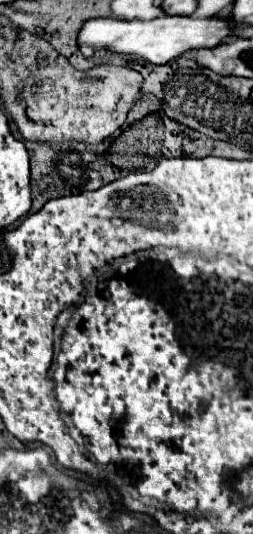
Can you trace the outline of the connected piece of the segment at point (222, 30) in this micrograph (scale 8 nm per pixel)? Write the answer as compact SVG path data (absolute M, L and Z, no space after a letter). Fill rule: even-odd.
M161 16L155 20L117 20L117 18L95 18L87 20L79 32L79 48L83 56L91 56L99 48L109 48L117 54L137 54L151 64L167 64L191 50L215 48L233 36L233 26L219 18L191 18L191 16Z

